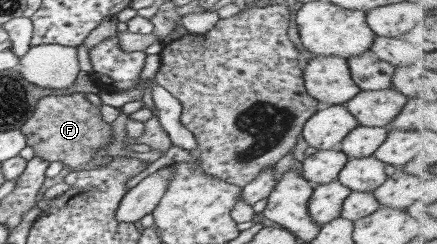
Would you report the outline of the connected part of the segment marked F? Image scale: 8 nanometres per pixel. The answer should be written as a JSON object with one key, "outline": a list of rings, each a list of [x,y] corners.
{"outline":[[[79,92],[39,98],[34,111],[18,131],[25,136],[25,143],[33,149],[35,157],[48,163],[61,161],[67,169],[76,169],[77,165],[91,161],[93,153],[113,139],[110,124],[101,120],[100,108],[95,108]]]}

